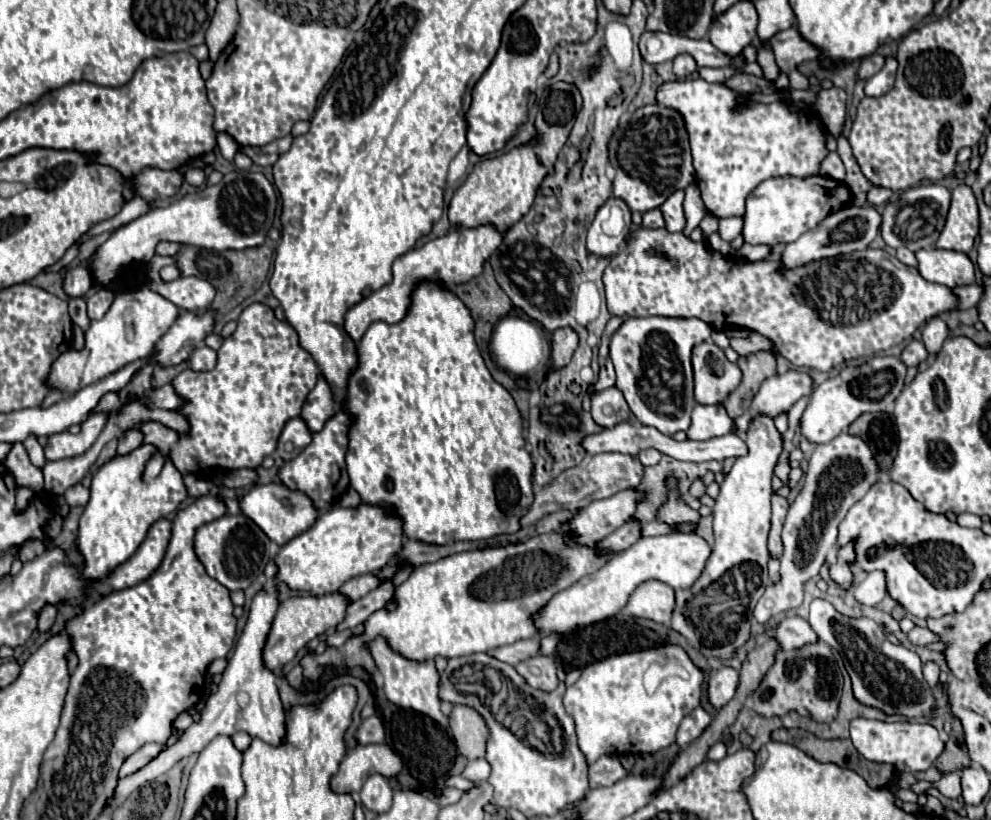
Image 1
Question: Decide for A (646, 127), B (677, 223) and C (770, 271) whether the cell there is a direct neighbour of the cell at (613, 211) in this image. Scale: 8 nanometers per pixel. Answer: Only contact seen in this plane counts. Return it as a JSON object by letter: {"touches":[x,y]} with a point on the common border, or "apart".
{"A":{"touches":[623,201]},"B":"apart","C":{"touches":[621,247]}}

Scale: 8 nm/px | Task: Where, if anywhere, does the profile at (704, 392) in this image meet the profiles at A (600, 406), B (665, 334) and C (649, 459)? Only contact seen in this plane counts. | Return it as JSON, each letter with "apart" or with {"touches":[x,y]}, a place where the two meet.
{"A":"apart","B":{"touches":[692,368]},"C":"apart"}

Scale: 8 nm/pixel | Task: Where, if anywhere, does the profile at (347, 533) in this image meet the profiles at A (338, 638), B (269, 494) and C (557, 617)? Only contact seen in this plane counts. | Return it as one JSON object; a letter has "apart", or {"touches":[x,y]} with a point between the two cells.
{"A":"apart","B":{"touches":[300,532]},"C":"apart"}

